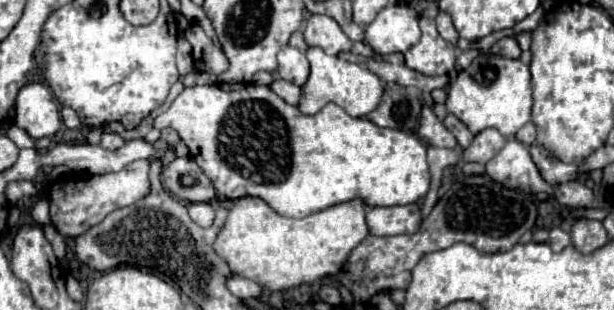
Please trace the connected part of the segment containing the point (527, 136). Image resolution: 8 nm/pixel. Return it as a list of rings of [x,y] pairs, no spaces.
[[[526,123],[518,133],[516,133],[516,139],[524,145],[532,145],[536,141],[536,127],[532,123]]]

